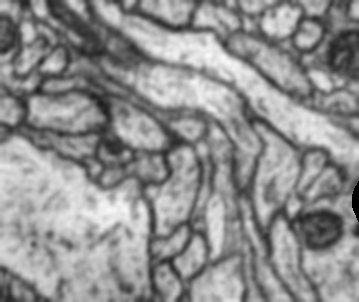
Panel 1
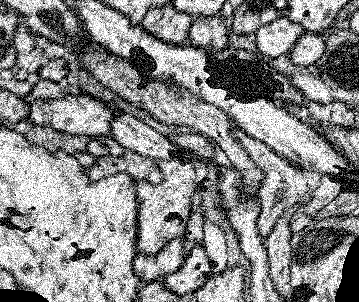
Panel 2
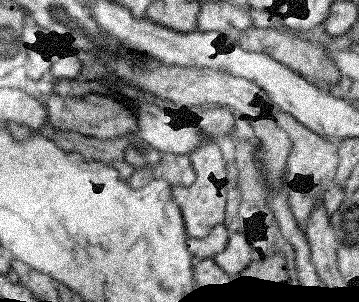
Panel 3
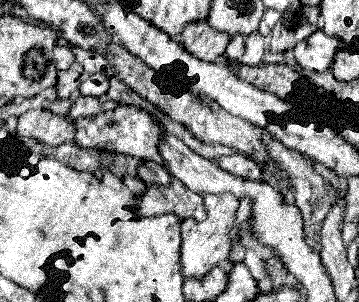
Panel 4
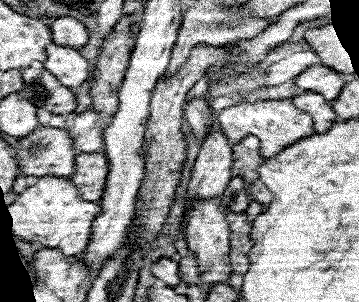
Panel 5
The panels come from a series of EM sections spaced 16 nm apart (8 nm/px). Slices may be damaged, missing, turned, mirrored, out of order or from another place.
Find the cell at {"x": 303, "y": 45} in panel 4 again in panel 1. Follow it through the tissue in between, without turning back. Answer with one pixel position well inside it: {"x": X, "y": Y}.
{"x": 278, "y": 25}

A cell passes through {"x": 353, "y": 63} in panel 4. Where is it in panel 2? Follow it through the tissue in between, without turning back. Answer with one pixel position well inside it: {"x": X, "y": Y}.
{"x": 308, "y": 51}

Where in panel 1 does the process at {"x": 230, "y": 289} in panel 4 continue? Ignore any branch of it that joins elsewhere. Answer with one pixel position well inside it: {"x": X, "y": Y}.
{"x": 194, "y": 258}

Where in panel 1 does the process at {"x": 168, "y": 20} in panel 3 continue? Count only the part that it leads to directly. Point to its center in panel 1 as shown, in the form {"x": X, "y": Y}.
{"x": 169, "y": 7}

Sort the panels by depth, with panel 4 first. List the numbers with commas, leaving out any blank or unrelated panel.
4, 2, 5, 3, 1

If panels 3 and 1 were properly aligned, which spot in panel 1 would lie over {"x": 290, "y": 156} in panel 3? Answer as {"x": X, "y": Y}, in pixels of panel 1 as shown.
{"x": 259, "y": 156}

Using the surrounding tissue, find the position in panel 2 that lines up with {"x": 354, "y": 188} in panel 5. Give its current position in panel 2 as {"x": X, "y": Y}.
{"x": 78, "y": 274}

